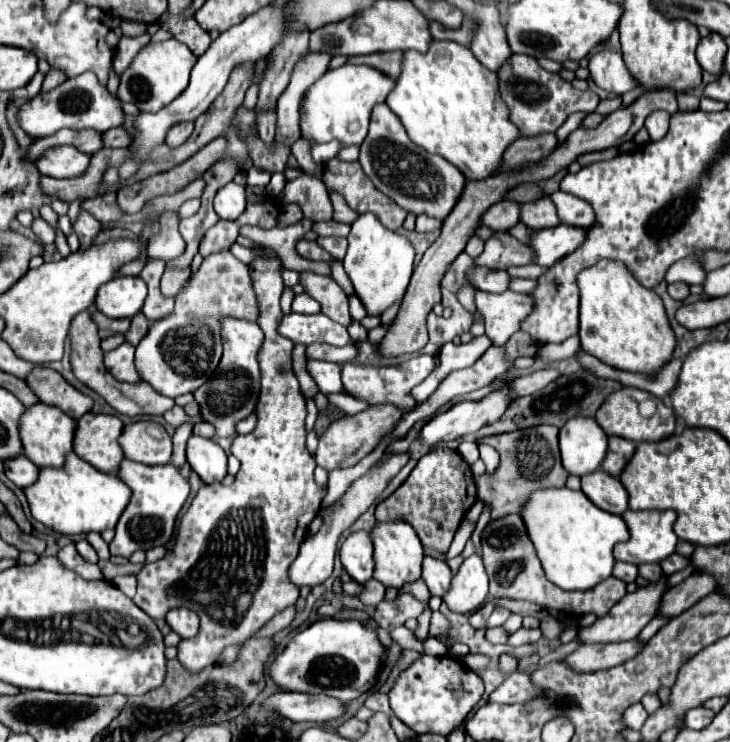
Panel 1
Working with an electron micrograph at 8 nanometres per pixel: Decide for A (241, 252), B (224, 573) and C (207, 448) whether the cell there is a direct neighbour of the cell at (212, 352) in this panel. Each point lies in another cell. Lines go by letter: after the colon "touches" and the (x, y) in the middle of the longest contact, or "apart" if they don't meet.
A: touches (238, 259)
B: touches (254, 293)
C: apart

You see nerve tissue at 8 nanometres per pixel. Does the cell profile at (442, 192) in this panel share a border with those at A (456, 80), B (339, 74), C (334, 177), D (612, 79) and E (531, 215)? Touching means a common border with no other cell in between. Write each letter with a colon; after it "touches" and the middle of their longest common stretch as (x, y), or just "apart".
A: touches (423, 147)
B: touches (369, 120)
C: touches (381, 191)
D: apart
E: apart

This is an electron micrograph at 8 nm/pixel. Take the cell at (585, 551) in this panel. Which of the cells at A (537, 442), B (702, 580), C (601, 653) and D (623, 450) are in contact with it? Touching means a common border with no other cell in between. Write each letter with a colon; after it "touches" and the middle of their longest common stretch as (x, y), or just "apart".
A: touches (538, 490)
B: apart
C: apart
D: apart

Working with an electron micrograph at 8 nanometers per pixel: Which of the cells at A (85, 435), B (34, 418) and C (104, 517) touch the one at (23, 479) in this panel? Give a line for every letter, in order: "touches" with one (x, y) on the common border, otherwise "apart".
A: apart
B: touches (31, 461)
C: touches (34, 482)

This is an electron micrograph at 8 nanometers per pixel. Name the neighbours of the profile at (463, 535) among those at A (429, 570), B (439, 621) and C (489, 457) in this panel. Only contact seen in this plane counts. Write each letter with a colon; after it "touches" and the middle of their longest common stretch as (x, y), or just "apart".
A: touches (436, 558)
B: apart
C: apart

